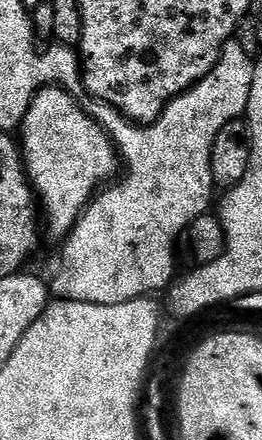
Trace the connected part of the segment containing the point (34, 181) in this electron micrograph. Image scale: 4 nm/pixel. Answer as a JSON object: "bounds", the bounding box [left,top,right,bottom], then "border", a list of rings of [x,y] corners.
{"bounds":[19,87,119,239],"border":[[[60,87],[40,89],[19,130],[25,172],[44,216],[45,213],[49,216],[49,233],[58,239],[69,236],[86,205],[119,169],[117,146],[77,100],[74,94]]]}

